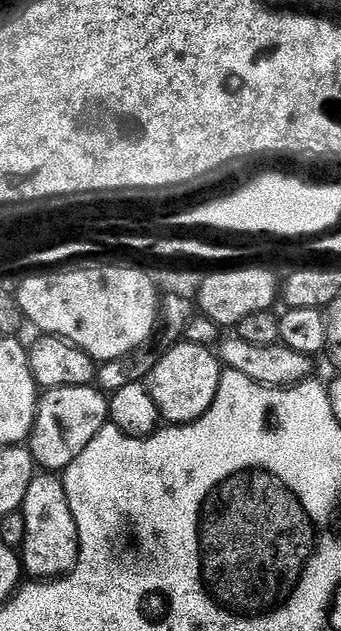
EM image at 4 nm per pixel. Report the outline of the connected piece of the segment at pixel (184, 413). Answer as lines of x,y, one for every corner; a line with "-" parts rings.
177,342
167,349
159,361
153,363
146,377
148,393
154,398
161,417
169,425
189,424
210,410
218,394
222,363
219,355
211,347

